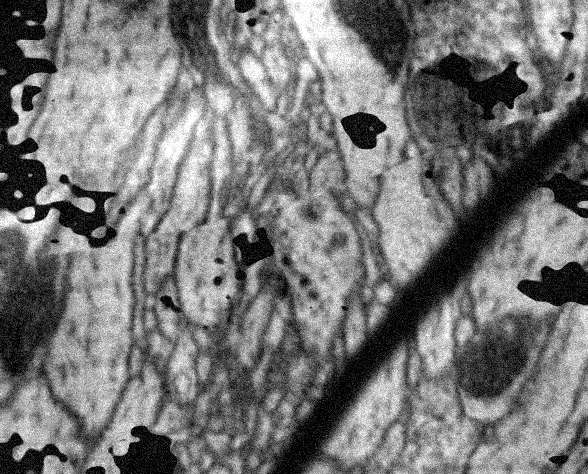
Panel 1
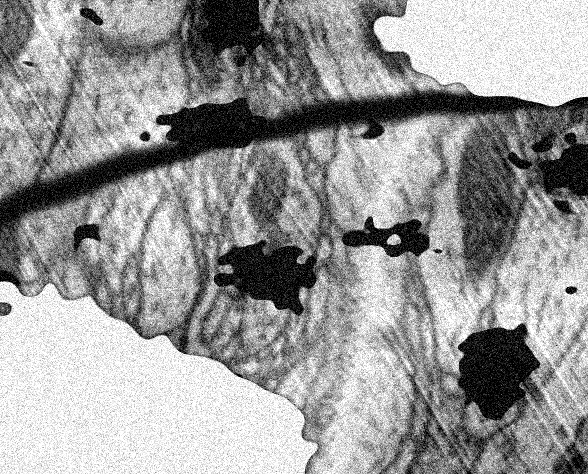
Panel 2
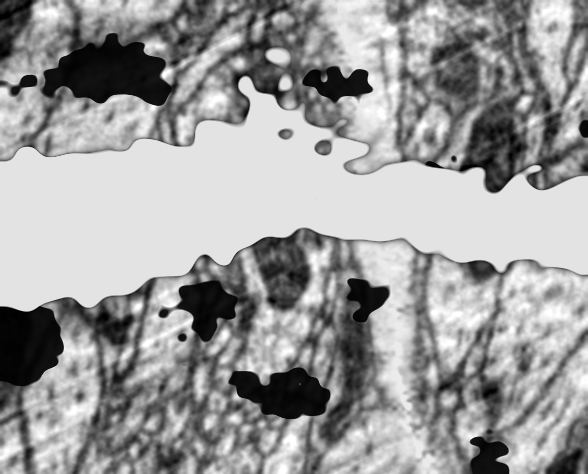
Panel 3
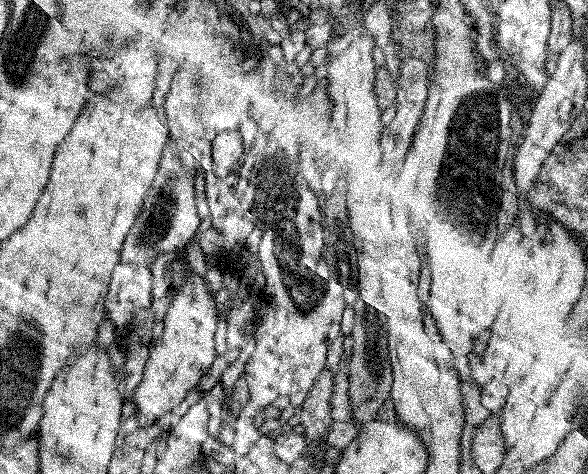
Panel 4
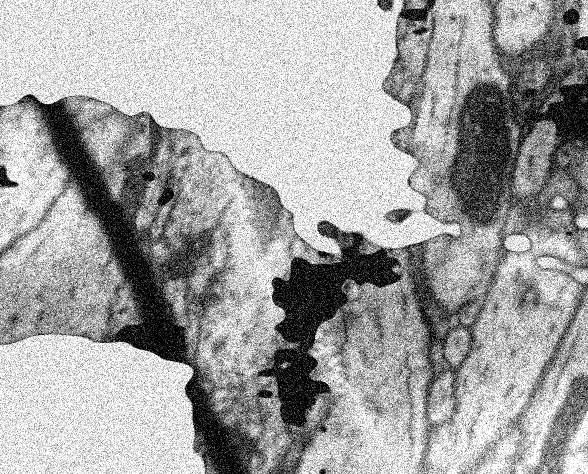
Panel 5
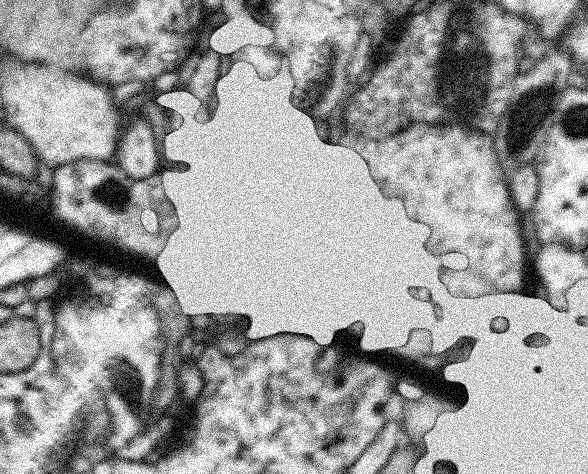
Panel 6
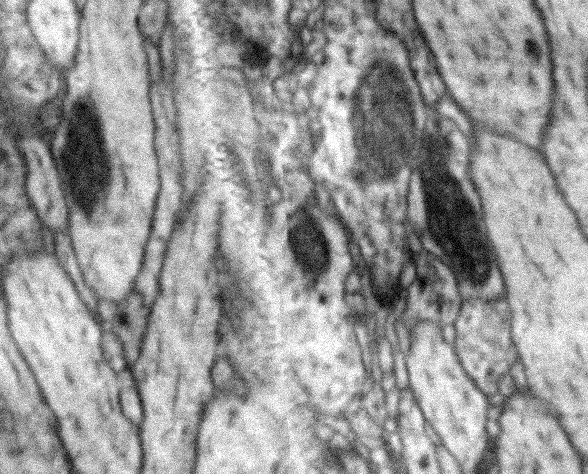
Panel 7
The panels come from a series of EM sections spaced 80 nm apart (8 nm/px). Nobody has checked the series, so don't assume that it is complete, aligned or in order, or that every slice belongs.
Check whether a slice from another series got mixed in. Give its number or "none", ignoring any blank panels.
6

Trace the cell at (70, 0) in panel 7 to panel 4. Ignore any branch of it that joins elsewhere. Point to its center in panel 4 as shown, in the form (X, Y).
(525, 19)

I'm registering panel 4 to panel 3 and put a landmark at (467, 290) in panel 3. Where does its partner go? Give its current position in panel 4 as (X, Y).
(465, 299)

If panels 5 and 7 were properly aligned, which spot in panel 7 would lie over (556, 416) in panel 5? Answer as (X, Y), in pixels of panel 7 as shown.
(12, 416)

